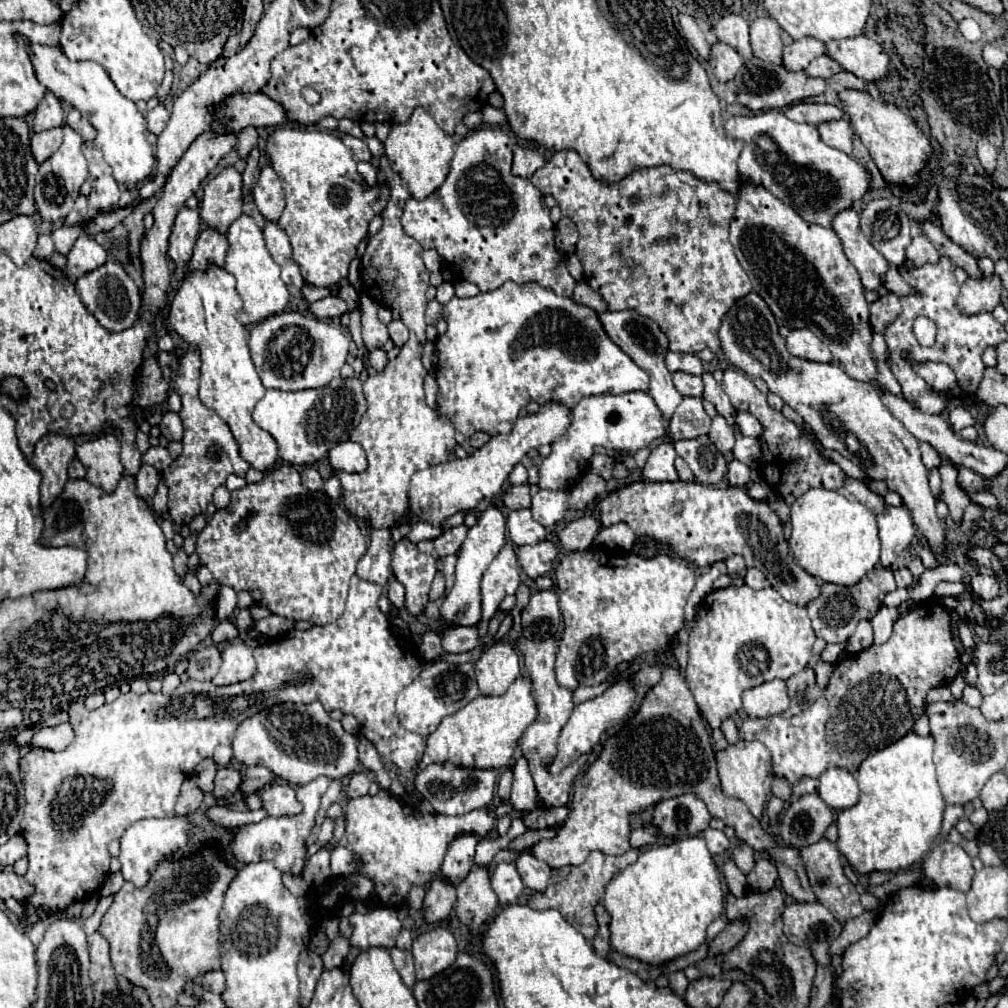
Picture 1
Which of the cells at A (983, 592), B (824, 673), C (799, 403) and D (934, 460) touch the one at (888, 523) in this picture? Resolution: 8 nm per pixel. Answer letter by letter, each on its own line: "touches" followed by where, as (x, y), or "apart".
A: apart
B: apart
C: touches (911, 516)
D: apart

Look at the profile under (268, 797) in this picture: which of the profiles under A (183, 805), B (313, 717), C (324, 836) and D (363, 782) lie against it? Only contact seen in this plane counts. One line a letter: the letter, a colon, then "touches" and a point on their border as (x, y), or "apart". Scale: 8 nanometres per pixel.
A: apart
B: touches (288, 782)
C: apart
D: apart

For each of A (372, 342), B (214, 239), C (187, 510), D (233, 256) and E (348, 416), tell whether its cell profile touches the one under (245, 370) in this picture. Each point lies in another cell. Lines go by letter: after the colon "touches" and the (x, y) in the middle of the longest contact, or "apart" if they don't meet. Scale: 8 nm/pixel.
A: apart
B: touches (206, 268)
C: touches (216, 412)
D: touches (239, 296)
E: touches (262, 428)

